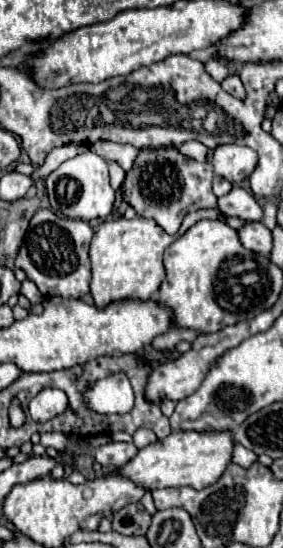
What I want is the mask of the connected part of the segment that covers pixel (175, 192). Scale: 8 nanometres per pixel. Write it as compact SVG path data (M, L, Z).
M143 148L131 170L125 172L121 186L123 200L143 218L155 220L165 232L175 234L185 214L199 208L217 208L217 198L211 190L213 166L183 156L177 148Z

